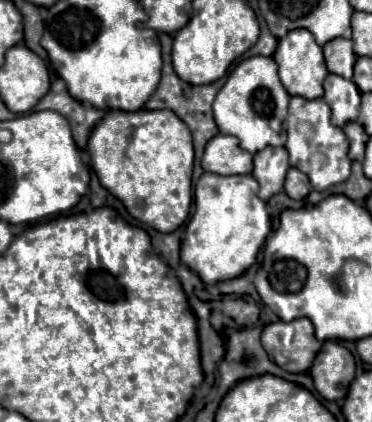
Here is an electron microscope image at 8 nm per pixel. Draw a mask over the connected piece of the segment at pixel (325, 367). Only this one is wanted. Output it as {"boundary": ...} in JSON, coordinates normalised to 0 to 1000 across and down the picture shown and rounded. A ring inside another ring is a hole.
{"boundary":[[[879,806],[831,877],[852,929],[874,948],[917,948],[933,938],[954,891],[954,848],[917,815]]]}

